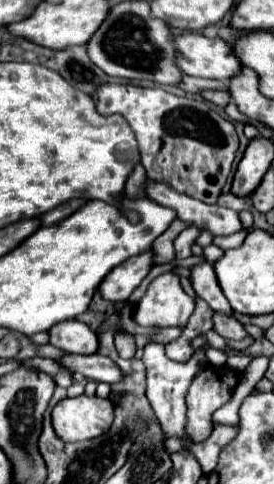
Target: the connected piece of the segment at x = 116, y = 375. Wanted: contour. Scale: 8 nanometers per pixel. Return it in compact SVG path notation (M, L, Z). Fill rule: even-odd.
M100 353L94 355L68 355L64 359L60 359L62 365L66 365L72 373L82 373L88 379L94 381L104 381L104 383L118 383L120 379L124 379L124 373L120 371L120 367L116 363L112 363L110 357L104 357Z

